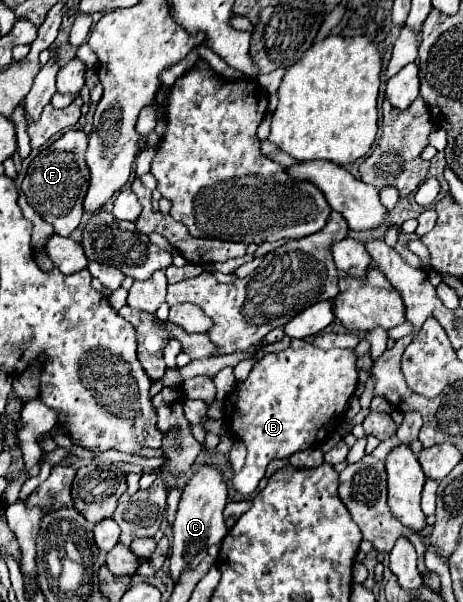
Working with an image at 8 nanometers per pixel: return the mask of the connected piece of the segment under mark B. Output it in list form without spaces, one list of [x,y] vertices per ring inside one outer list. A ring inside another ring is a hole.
[[[291,340],[291,346],[279,354],[265,354],[255,362],[247,380],[239,382],[231,396],[225,400],[225,422],[229,430],[245,444],[247,464],[239,474],[233,476],[233,488],[247,496],[251,494],[259,480],[265,476],[265,468],[271,458],[289,458],[297,450],[305,450],[321,442],[343,416],[349,398],[357,388],[357,354],[355,350],[321,350],[305,340]]]

